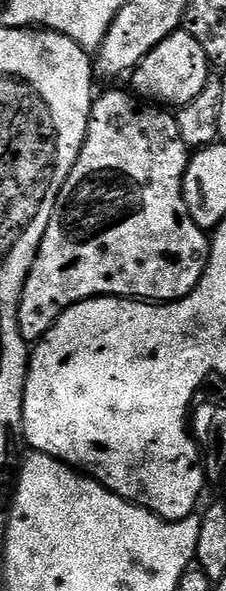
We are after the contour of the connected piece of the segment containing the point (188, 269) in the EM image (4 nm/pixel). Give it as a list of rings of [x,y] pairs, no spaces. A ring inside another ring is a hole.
[[[108,89],[104,94],[97,96],[92,103],[92,114],[88,120],[88,130],[82,151],[54,203],[54,211],[50,215],[50,223],[46,227],[46,235],[42,235],[42,243],[36,252],[36,258],[28,278],[24,284],[24,290],[20,296],[18,306],[18,327],[22,331],[24,340],[29,343],[40,341],[50,331],[50,327],[70,307],[74,307],[83,301],[89,301],[91,297],[126,297],[137,301],[149,303],[171,303],[180,301],[190,291],[196,289],[197,283],[208,266],[208,254],[210,252],[210,237],[205,230],[190,219],[190,211],[186,207],[184,198],[184,176],[188,166],[190,150],[186,143],[182,143],[182,135],[178,135],[178,123],[175,116],[167,108],[156,103],[149,103],[139,96],[131,97],[120,89]]]

